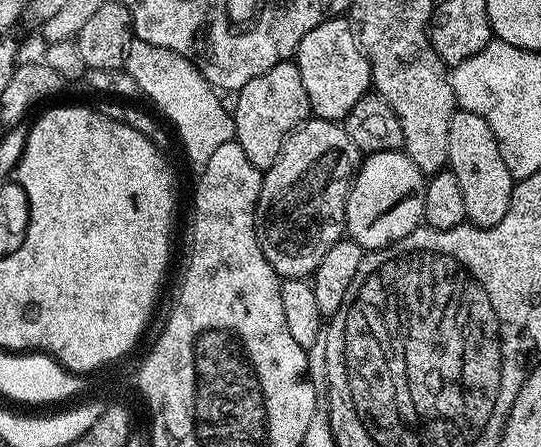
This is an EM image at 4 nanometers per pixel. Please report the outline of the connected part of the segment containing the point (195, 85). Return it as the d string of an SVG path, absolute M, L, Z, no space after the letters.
M134 38L127 46L124 68L128 74L136 78L141 95L145 99L150 99L174 123L174 128L182 139L182 148L186 151L194 170L202 169L217 148L224 146L224 142L234 139L234 118L231 109L227 105L226 108L222 105L223 97L204 79L198 67L190 60L185 60L172 50L164 50L160 46L152 46L148 42Z

